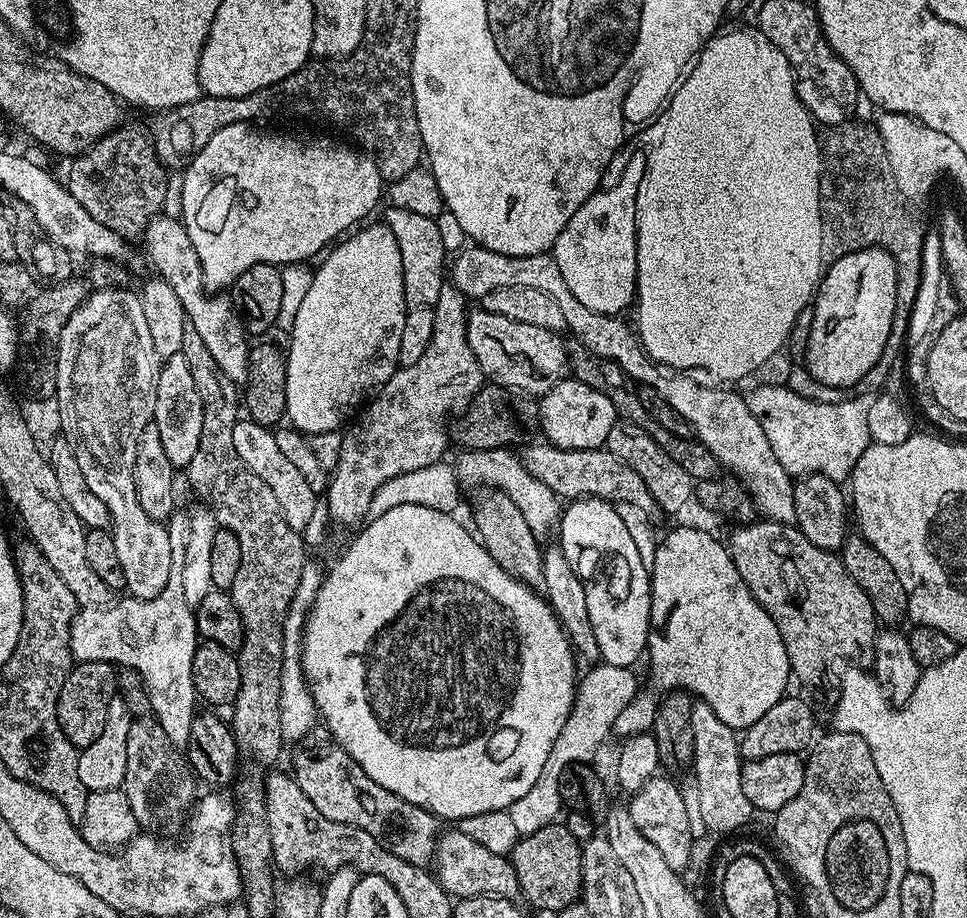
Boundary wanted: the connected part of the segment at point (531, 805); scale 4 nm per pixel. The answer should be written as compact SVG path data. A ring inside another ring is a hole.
M603 662L591 668L593 669L585 676L583 673L577 683L576 698L567 716L566 726L562 728L561 734L558 734L558 738L550 748L549 757L542 766L542 774L538 776L538 780L534 782L529 793L524 794L508 809L514 826L517 827L521 836L529 836L535 830L540 830L542 826L553 823L559 817L557 814L563 807L560 790L562 770L571 764L594 760L594 754L604 740L609 739L615 719L622 714L622 711L640 691L640 685L632 668L610 666Z

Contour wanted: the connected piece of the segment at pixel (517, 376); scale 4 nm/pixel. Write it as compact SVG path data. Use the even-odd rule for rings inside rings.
M472 310L468 313L470 350L474 350L474 358L485 377L501 388L511 388L514 392L523 392L533 398L543 396L559 380L569 375L569 349L560 339L557 333L542 330L542 326L526 326L526 322L514 322L514 318L502 318L502 314L490 314L483 310Z

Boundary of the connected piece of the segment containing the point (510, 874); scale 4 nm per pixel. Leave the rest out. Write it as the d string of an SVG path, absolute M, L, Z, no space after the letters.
M459 830L447 832L445 831L438 840L434 857L434 875L449 896L453 898L497 896L513 902L521 899L518 874L508 856L490 854L490 850L482 846L482 842L474 842L474 838L470 838L470 834L465 832Z

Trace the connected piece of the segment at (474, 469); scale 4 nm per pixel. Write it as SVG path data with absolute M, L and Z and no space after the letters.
M508 448L461 451L459 453L461 456L454 460L456 477L459 478L465 489L476 488L479 484L489 484L487 486L489 489L505 492L510 498L510 502L514 502L514 506L518 506L518 510L522 510L526 522L530 522L532 532L543 534L543 532L550 531L551 528L553 531L562 511L561 497L555 496L550 490L550 486L538 482L538 478L529 474L519 455L511 456L510 453Z

